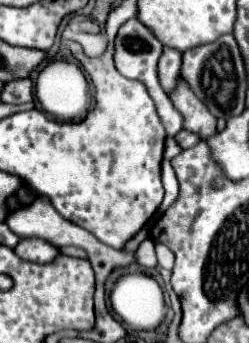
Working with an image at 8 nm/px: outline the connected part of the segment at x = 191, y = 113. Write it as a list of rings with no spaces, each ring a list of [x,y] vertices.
[[[178,76],[176,88],[168,92],[174,108],[184,116],[184,128],[200,134],[200,138],[208,138],[216,132],[216,116],[212,116],[206,104],[184,84],[184,78]]]

